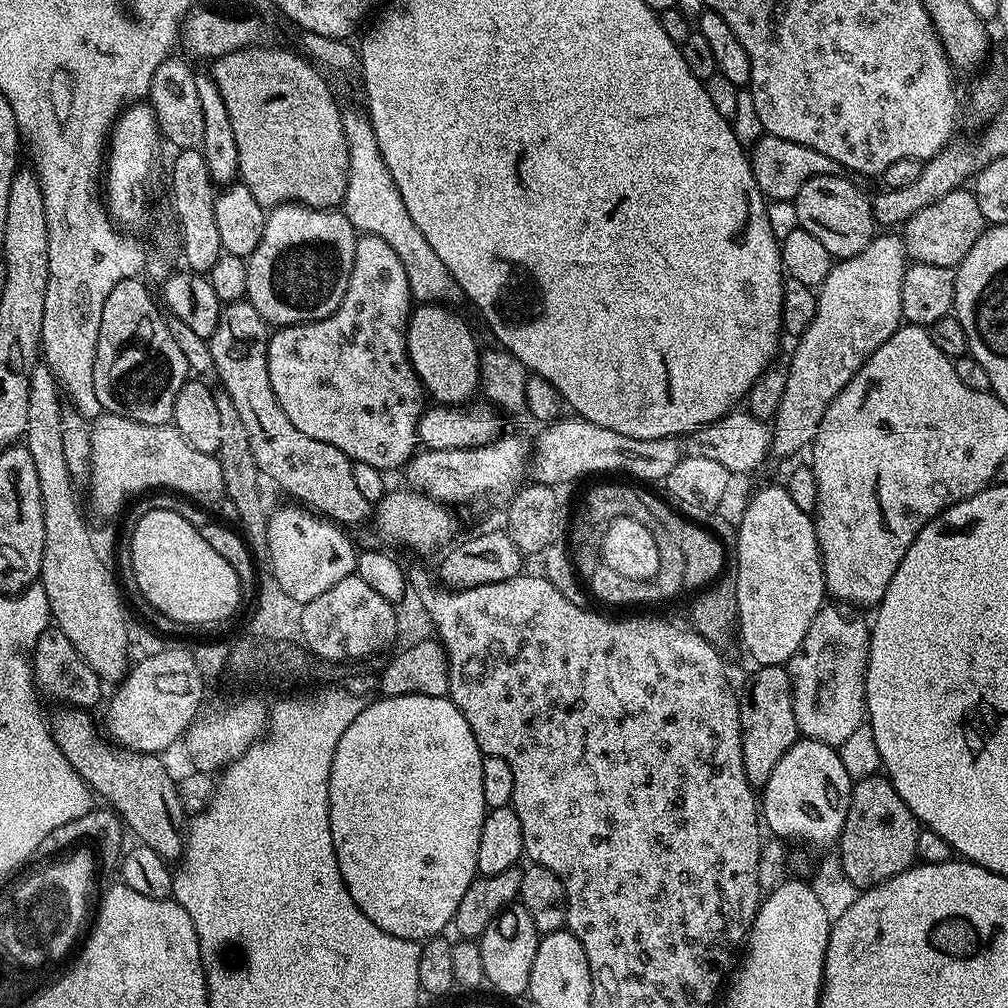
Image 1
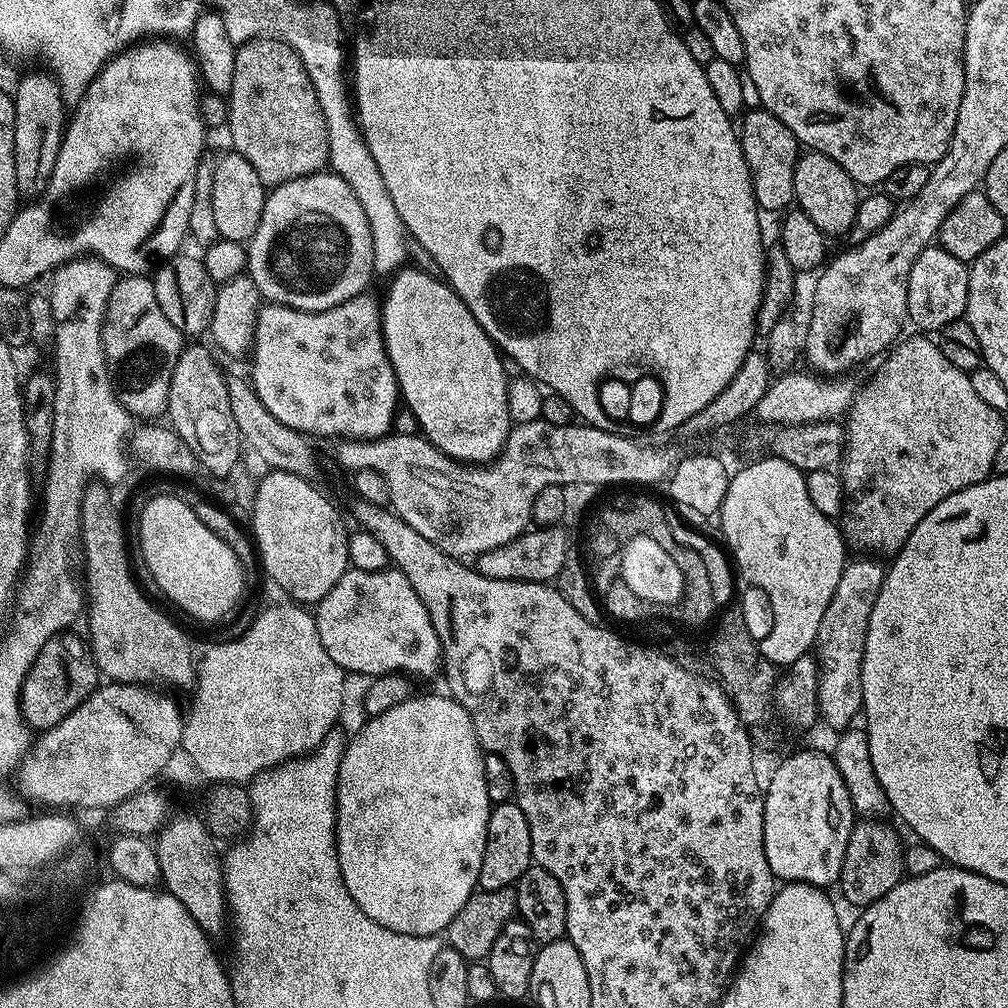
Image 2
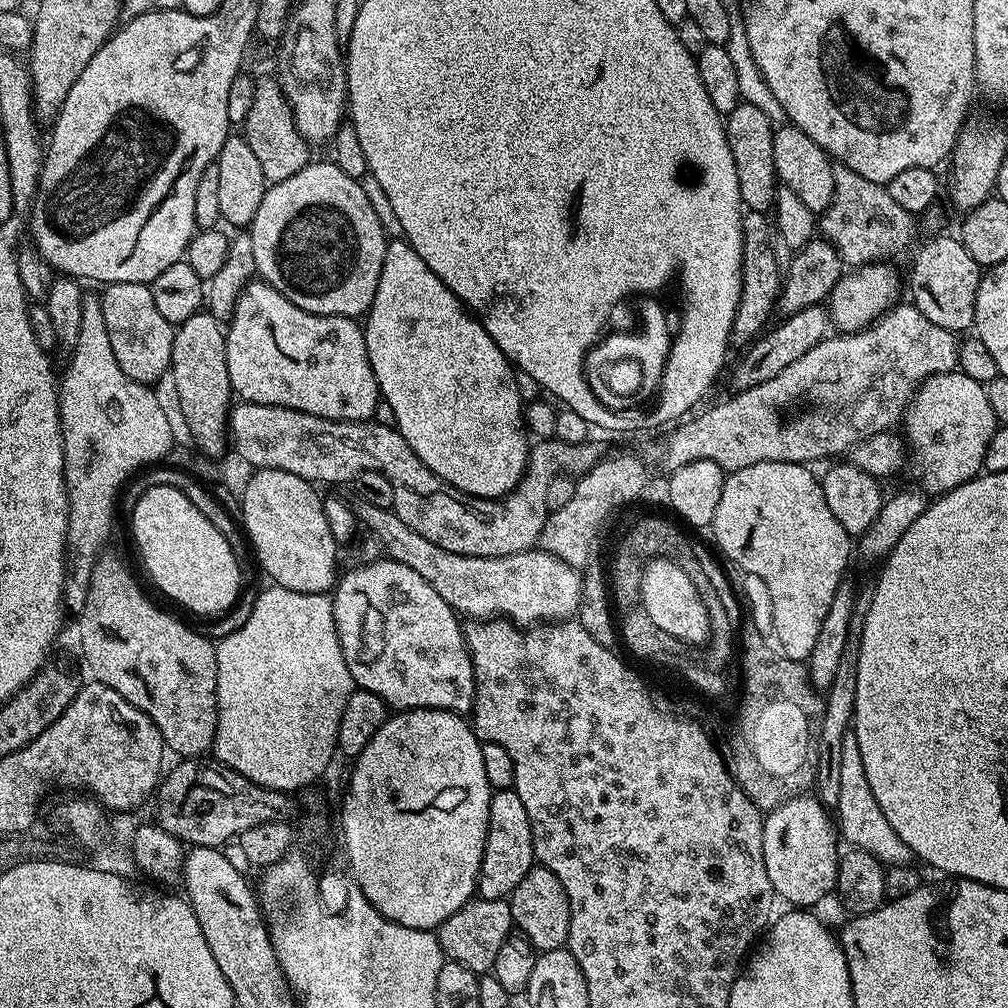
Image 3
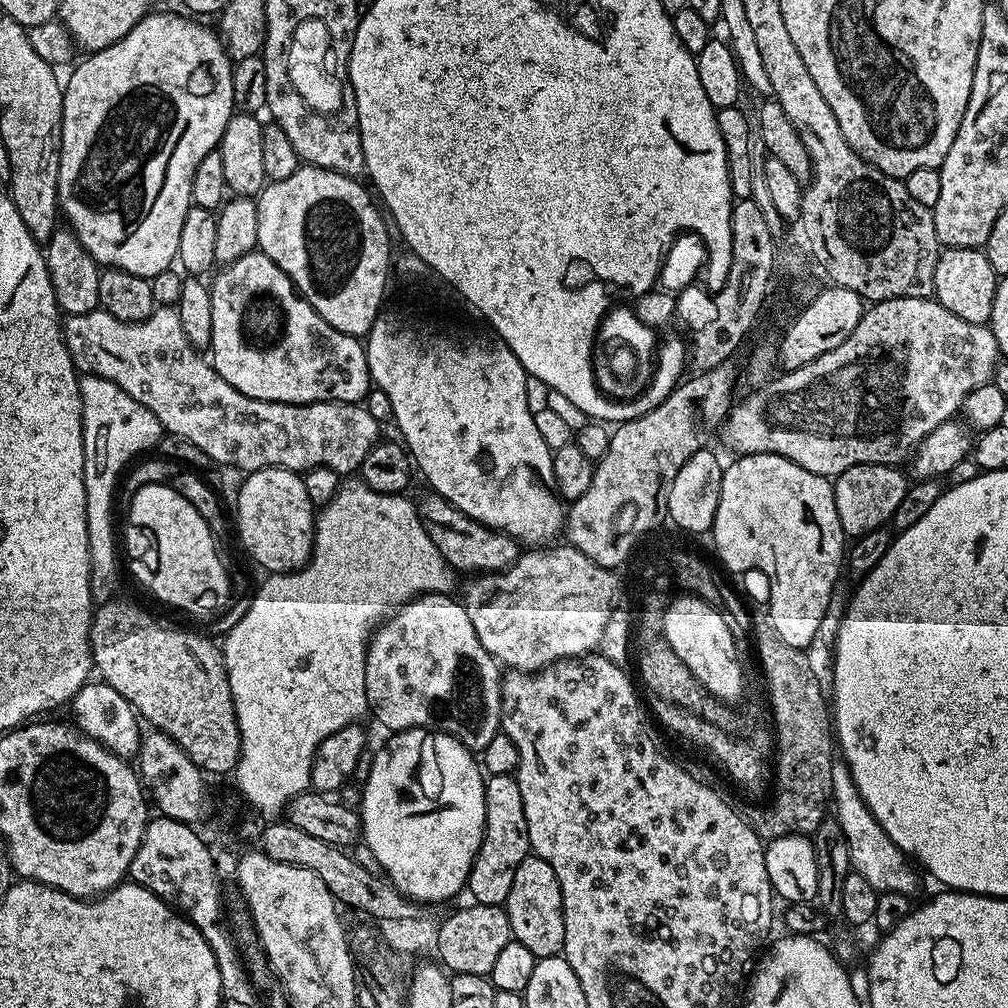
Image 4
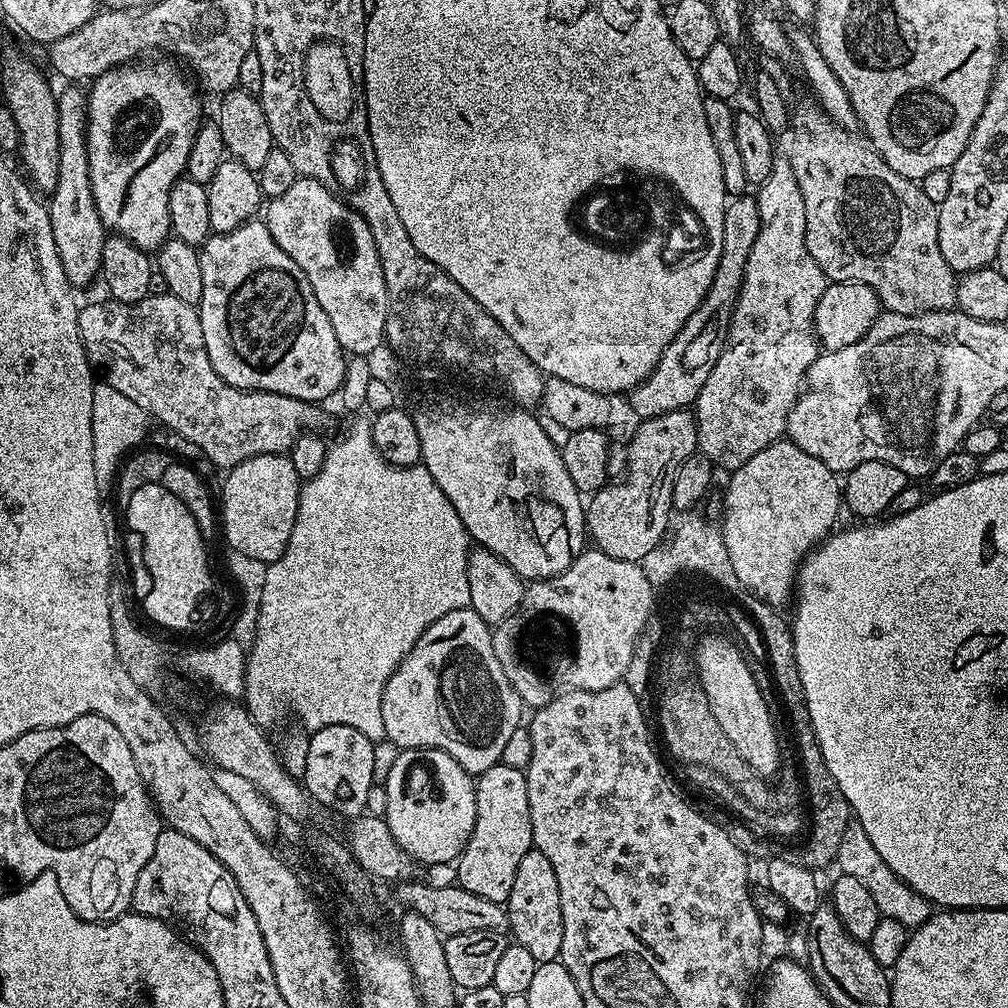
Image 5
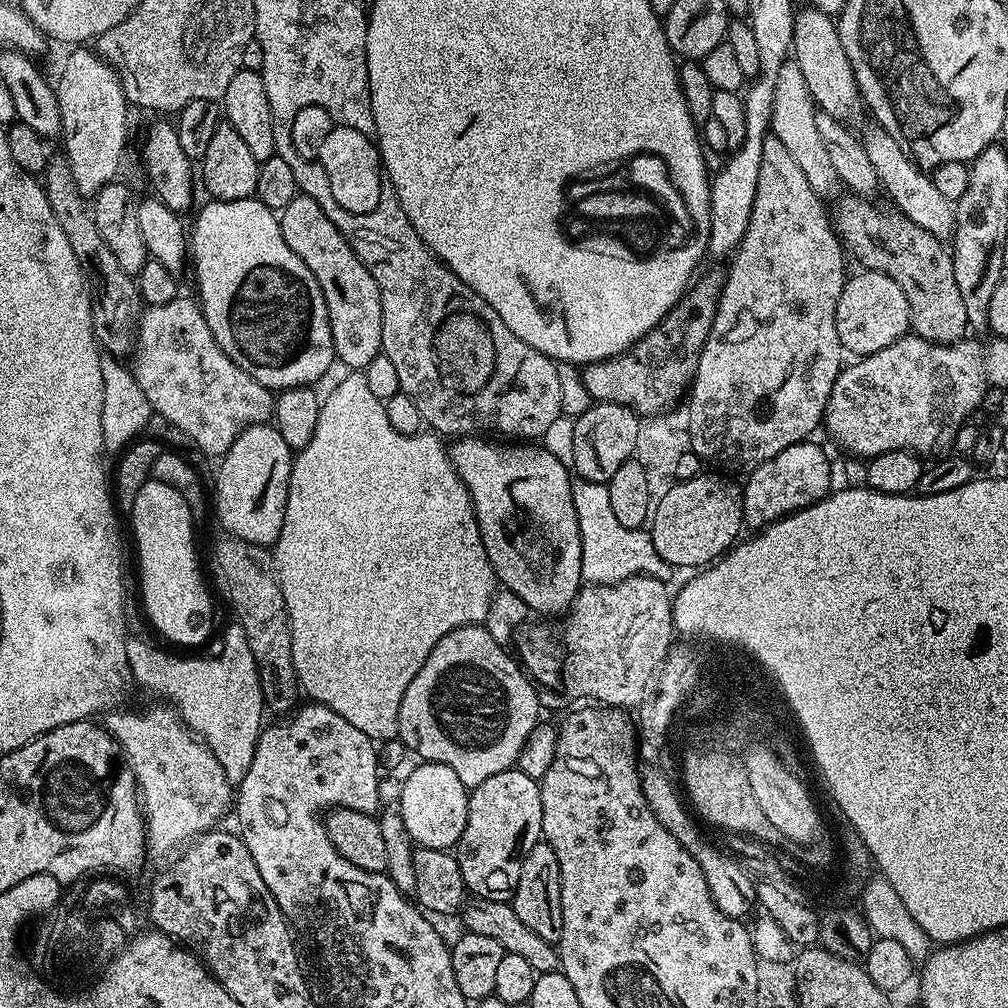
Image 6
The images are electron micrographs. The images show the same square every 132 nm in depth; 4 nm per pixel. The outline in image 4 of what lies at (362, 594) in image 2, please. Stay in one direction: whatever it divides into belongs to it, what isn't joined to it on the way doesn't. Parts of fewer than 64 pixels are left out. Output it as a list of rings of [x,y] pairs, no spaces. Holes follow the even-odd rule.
[[[429,594],[409,600],[396,609],[368,641],[366,662],[366,698],[371,719],[376,719],[389,733],[405,732],[411,728],[433,726],[461,740],[473,754],[483,753],[484,748],[500,733],[502,714],[502,668],[493,656],[478,642],[470,614],[466,614],[459,599],[451,600],[448,594]]]

